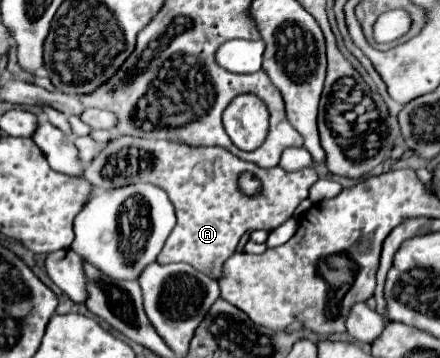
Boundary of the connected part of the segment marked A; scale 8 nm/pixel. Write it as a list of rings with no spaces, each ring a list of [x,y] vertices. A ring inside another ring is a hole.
[[[119,136],[107,144],[107,148],[85,168],[85,178],[91,182],[97,190],[111,190],[135,182],[153,182],[161,186],[167,194],[171,204],[175,206],[177,214],[177,226],[169,234],[161,254],[157,256],[157,262],[169,264],[169,262],[187,262],[199,272],[219,280],[223,262],[235,252],[235,246],[239,244],[239,238],[247,230],[275,230],[279,224],[283,224],[287,218],[293,216],[295,208],[309,196],[309,188],[317,182],[317,172],[313,166],[305,170],[285,172],[281,166],[275,168],[259,168],[251,162],[243,162],[237,156],[233,156],[225,148],[191,148],[181,142],[169,142],[169,140],[145,140],[145,138],[131,138],[131,136]],[[249,172],[259,178],[261,192],[255,196],[245,196],[239,192],[239,174]]]

